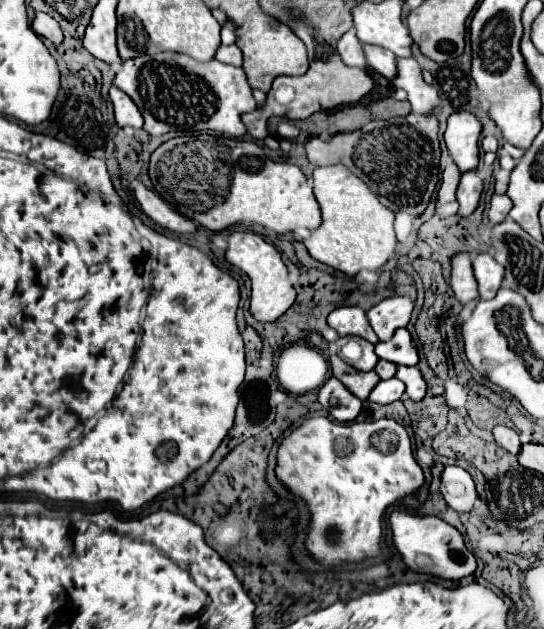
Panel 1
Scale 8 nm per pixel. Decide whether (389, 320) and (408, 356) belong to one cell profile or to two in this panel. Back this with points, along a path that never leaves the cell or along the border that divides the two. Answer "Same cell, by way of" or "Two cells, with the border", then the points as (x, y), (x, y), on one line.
Two cells, with the border (379, 341), (390, 340), (390, 338), (392, 338), (394, 332), (398, 328), (406, 327)

